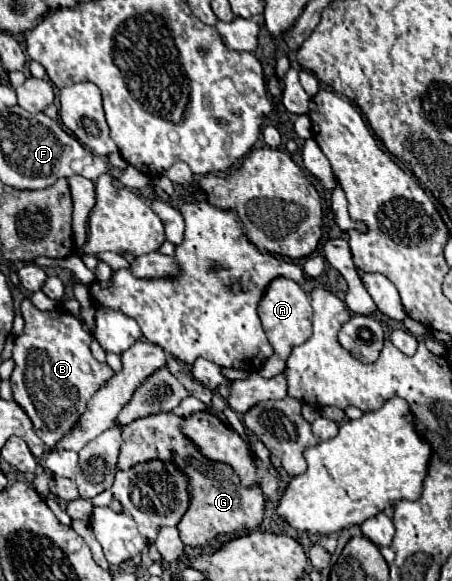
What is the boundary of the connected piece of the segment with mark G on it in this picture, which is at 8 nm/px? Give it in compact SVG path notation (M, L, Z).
M173 412L153 414L147 418L139 418L123 428L123 444L119 454L119 470L129 470L135 464L149 462L153 458L161 458L163 462L177 462L181 470L185 470L185 478L189 478L189 510L183 514L177 524L183 544L191 548L201 548L209 540L221 534L249 532L257 528L263 520L265 498L259 486L241 486L235 470L225 466L223 462L209 462L209 458L201 458L201 452L185 434L181 434L181 416Z

